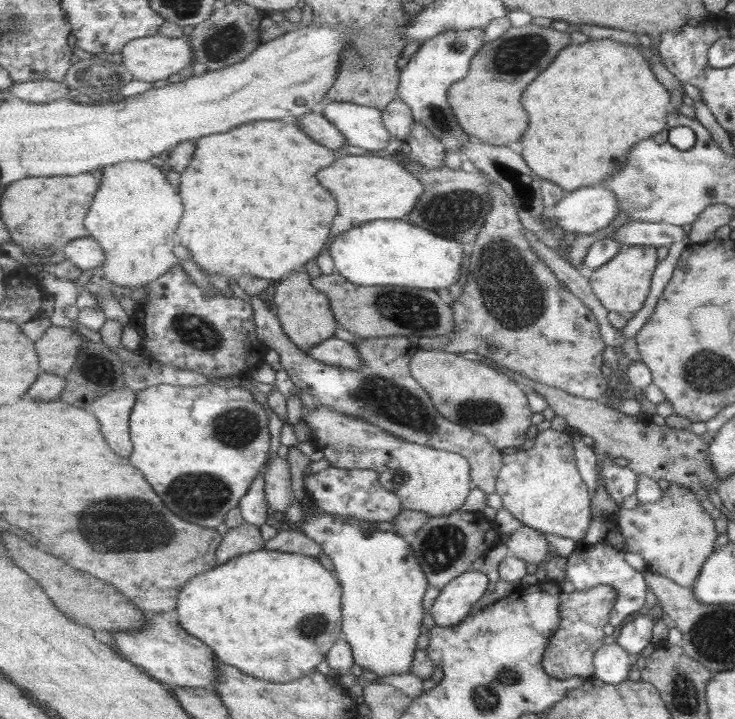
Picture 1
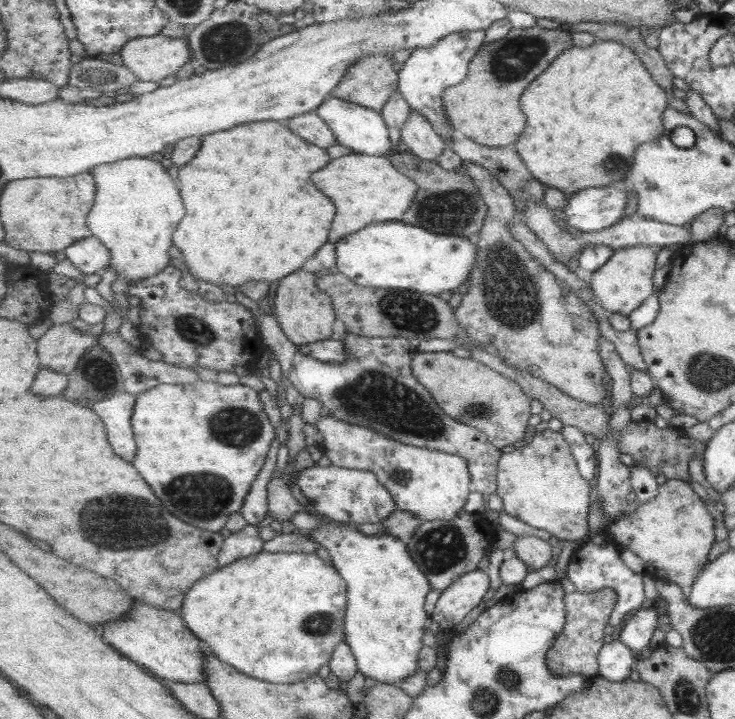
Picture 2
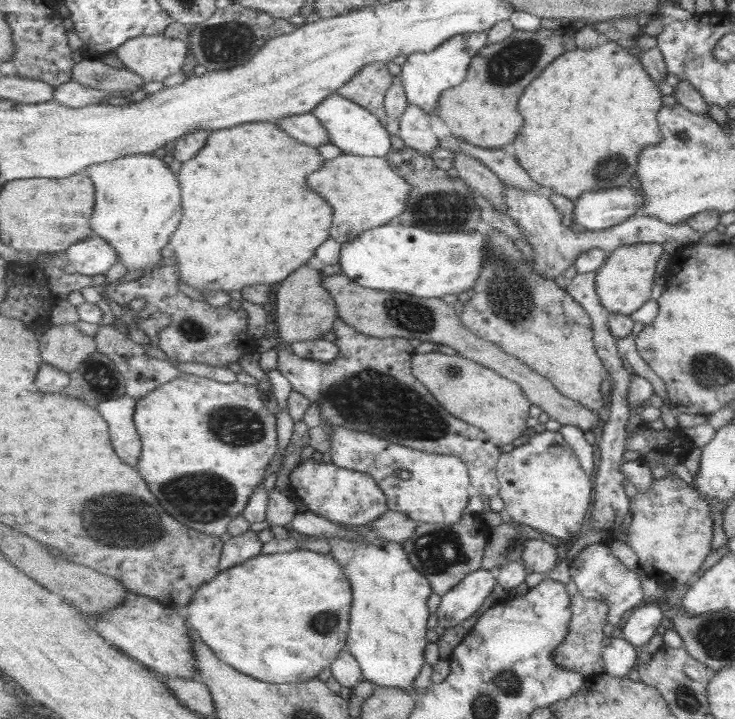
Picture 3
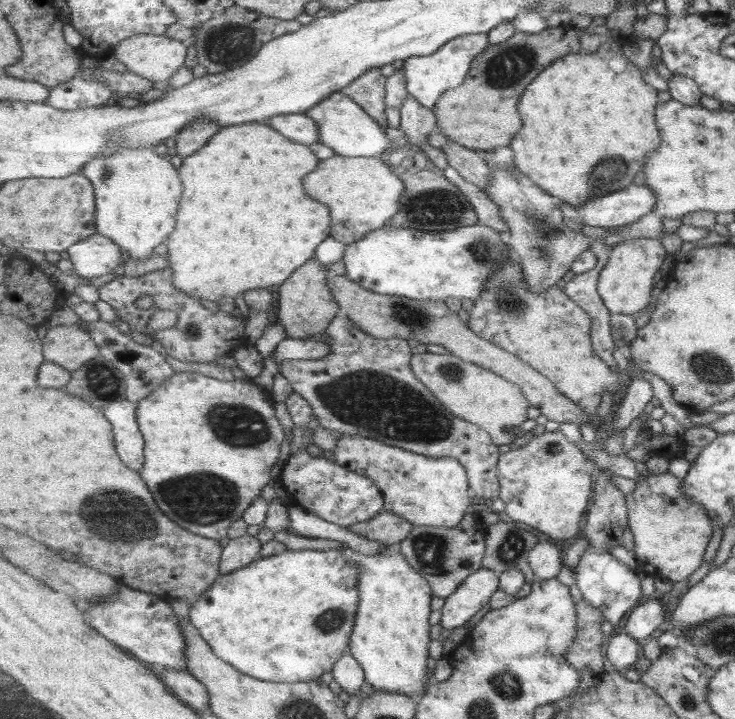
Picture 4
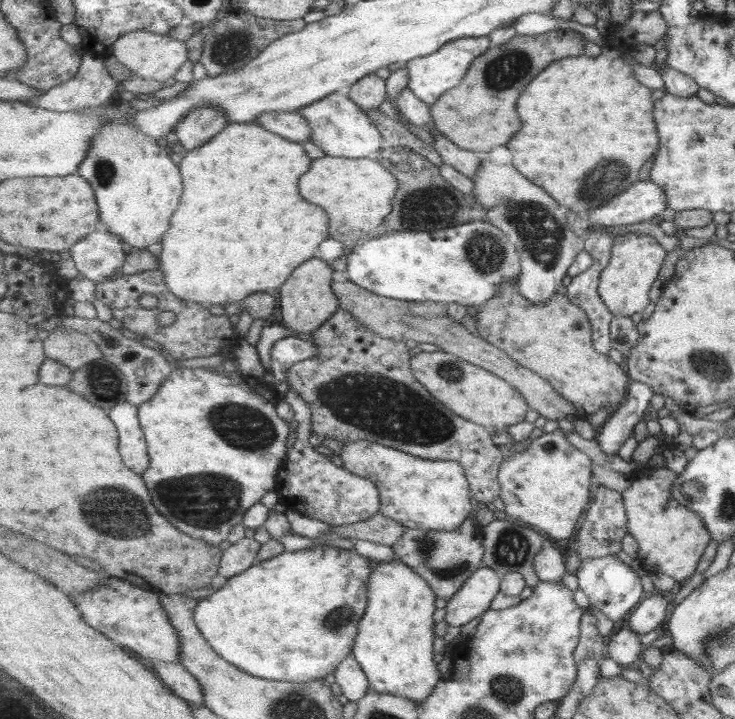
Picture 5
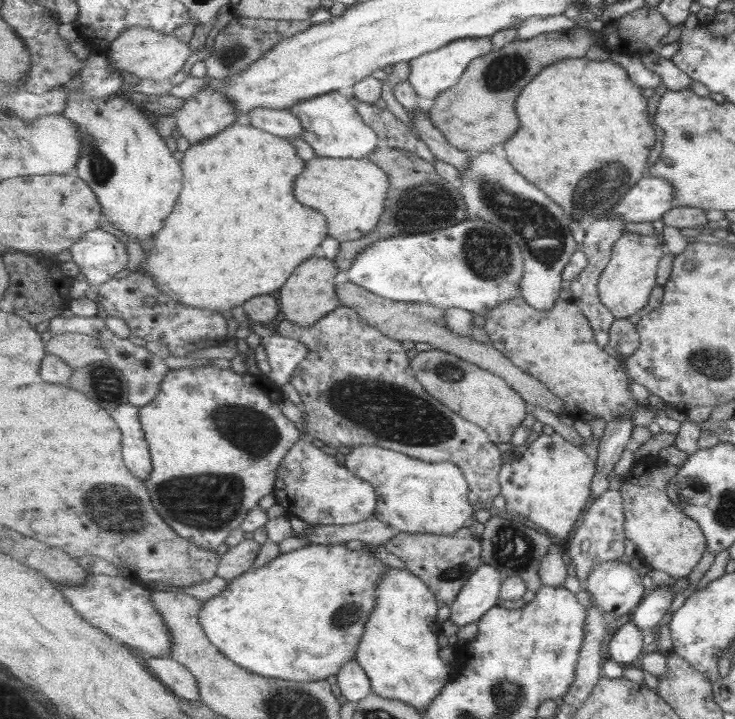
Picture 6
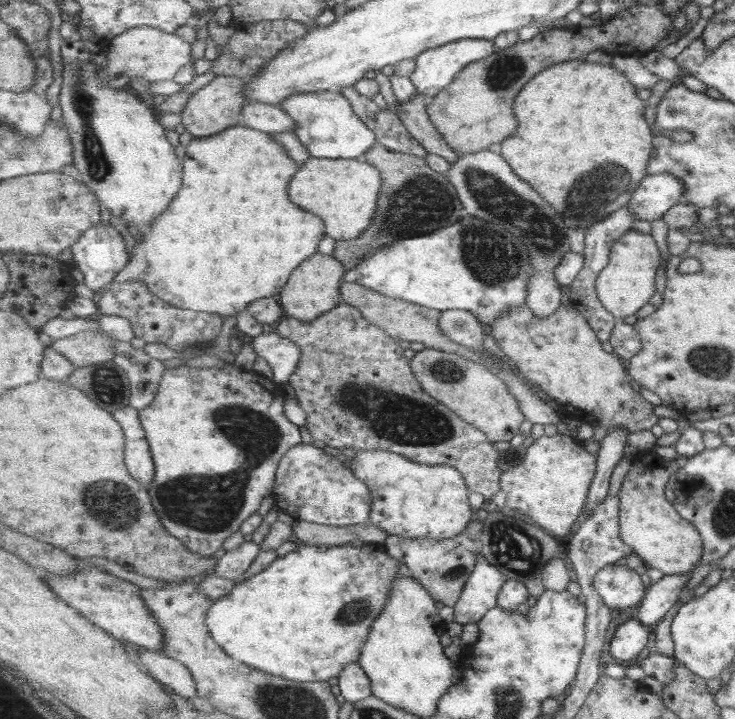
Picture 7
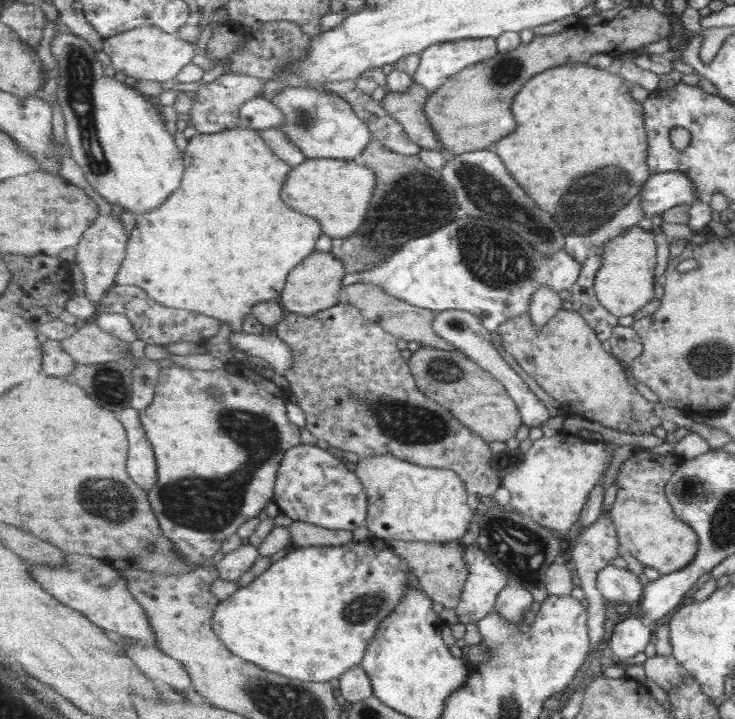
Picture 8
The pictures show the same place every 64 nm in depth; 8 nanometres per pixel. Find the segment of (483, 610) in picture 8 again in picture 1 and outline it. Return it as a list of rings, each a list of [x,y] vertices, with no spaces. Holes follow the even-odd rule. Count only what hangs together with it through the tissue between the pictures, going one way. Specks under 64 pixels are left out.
[[[467,571],[442,588],[430,609],[435,624],[450,627],[460,624],[473,606],[485,598],[489,578],[481,571]]]

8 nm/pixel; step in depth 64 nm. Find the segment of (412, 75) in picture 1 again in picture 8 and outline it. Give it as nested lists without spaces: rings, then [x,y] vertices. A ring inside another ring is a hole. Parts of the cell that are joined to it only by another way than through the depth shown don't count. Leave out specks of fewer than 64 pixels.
[[[495,38],[459,39],[441,44],[435,43],[420,54],[419,68],[412,77],[414,82],[421,84],[423,88],[427,88],[428,92],[432,94],[437,92],[452,76],[459,74],[465,68],[477,63],[483,63],[497,54],[499,54],[499,50],[498,42]]]

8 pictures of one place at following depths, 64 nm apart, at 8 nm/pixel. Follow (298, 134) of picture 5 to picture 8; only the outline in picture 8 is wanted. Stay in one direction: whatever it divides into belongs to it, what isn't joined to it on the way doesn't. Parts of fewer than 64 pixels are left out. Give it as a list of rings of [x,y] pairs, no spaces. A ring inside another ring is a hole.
[[[261,96],[243,103],[240,110],[238,126],[255,130],[281,129],[285,124],[285,113],[269,99]]]

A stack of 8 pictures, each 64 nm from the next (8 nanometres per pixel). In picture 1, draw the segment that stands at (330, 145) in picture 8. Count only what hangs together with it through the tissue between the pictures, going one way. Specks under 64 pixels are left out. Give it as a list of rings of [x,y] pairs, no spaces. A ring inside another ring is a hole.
[[[326,101],[323,114],[339,128],[353,146],[361,147],[367,151],[380,151],[389,146],[391,134],[384,123],[384,115],[381,109],[370,106],[348,103],[345,101]]]

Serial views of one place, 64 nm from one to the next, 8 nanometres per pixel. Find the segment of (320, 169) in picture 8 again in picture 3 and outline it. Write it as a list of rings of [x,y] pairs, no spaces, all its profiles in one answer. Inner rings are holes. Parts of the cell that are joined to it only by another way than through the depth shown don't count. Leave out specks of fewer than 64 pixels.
[[[343,154],[327,160],[321,170],[308,177],[308,182],[333,206],[334,222],[330,238],[341,243],[401,216],[407,210],[407,200],[412,191],[412,185],[391,168],[391,162],[385,157]]]

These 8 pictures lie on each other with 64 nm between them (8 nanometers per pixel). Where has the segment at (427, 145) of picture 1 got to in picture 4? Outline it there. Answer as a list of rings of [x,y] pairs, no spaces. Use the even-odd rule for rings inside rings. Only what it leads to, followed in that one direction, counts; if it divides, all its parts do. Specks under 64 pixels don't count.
[[[411,94],[407,96],[405,104],[399,108],[400,128],[405,132],[410,146],[429,145],[429,136],[436,130],[435,113],[428,107],[423,106],[419,100],[415,100]]]

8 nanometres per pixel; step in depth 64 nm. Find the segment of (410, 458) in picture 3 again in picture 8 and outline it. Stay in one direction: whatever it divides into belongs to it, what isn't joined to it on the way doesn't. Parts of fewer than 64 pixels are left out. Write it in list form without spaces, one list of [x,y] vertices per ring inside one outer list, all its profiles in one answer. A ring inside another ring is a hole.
[[[389,453],[360,459],[354,471],[368,496],[369,508],[365,526],[373,536],[386,541],[397,539],[436,543],[451,543],[453,540],[467,537],[469,524],[473,520],[473,512],[469,510],[472,496],[457,472],[413,464],[412,461],[401,460]]]

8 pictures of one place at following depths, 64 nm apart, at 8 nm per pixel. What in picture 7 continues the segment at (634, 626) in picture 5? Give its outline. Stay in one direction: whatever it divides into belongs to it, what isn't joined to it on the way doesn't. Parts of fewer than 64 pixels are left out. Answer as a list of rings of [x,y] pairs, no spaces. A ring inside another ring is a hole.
[[[691,571],[685,574],[663,575],[659,580],[649,584],[648,591],[638,604],[637,618],[641,625],[652,628],[664,619],[665,612],[678,601],[679,593],[688,585]]]

